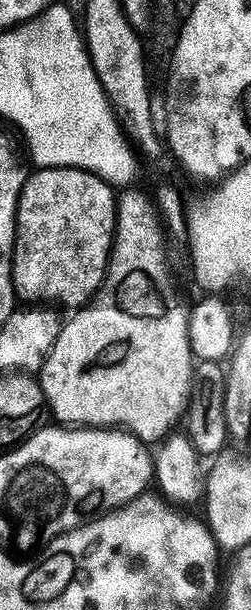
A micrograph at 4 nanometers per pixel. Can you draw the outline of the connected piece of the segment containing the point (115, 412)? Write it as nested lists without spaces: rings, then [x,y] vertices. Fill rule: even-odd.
[[[125,191],[120,194],[119,200],[117,202],[117,239],[113,242],[113,257],[109,260],[109,276],[105,278],[105,284],[96,298],[95,303],[90,304],[88,307],[80,310],[77,314],[74,314],[70,321],[66,320],[61,327],[61,334],[59,335],[59,343],[55,343],[55,347],[51,351],[51,355],[49,358],[45,360],[45,365],[42,367],[39,380],[41,383],[41,390],[45,392],[45,403],[48,409],[48,412],[51,414],[54,413],[55,416],[58,417],[60,424],[65,427],[88,427],[90,429],[120,429],[124,432],[131,433],[133,436],[138,437],[139,440],[146,443],[160,443],[165,440],[166,437],[170,436],[170,433],[174,430],[172,429],[173,424],[176,423],[177,420],[182,420],[183,414],[187,409],[187,394],[190,392],[193,378],[195,376],[195,358],[193,356],[193,349],[189,346],[189,313],[187,309],[184,309],[181,306],[181,301],[177,298],[177,293],[173,290],[173,281],[169,278],[169,261],[165,258],[165,245],[167,246],[167,234],[163,228],[163,222],[161,220],[161,215],[157,211],[157,207],[152,196],[149,197],[145,193],[129,193],[133,191]]]

